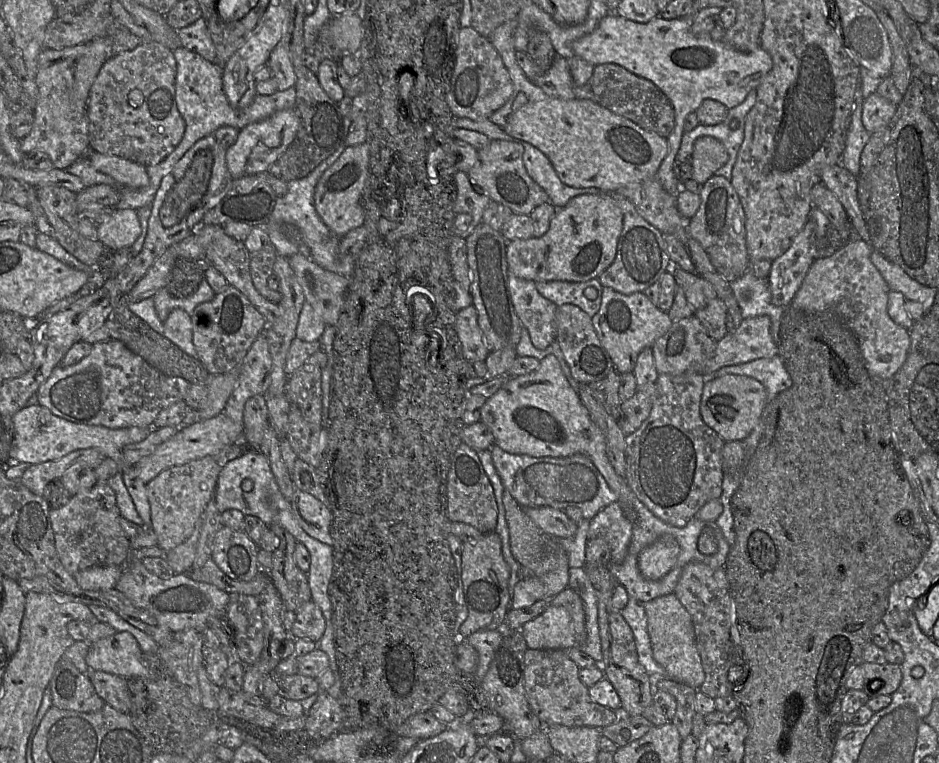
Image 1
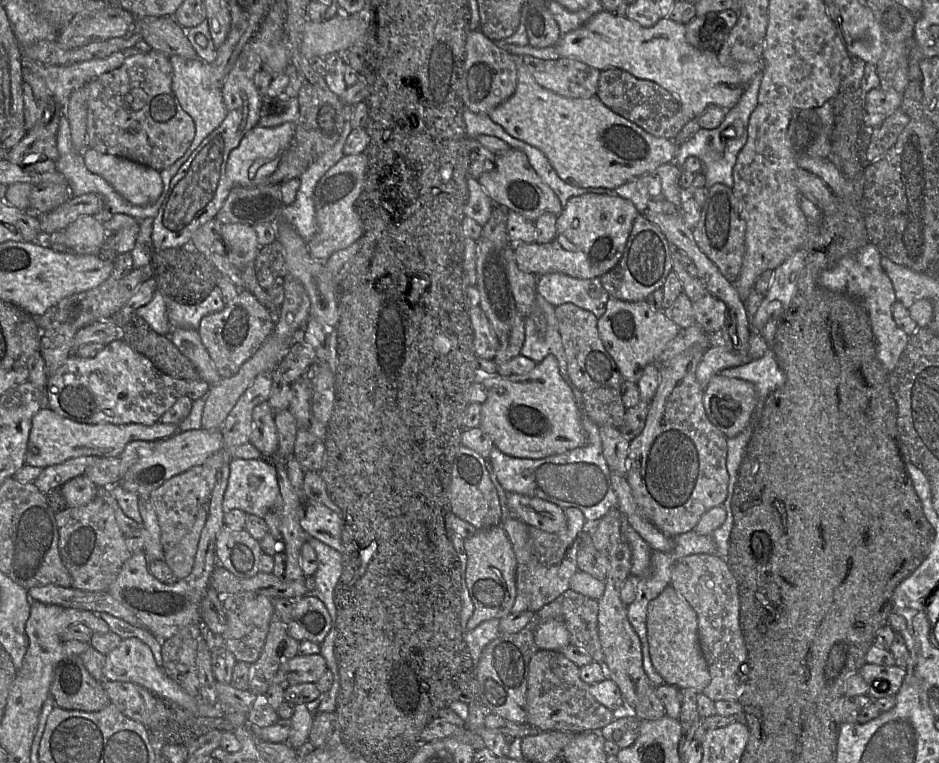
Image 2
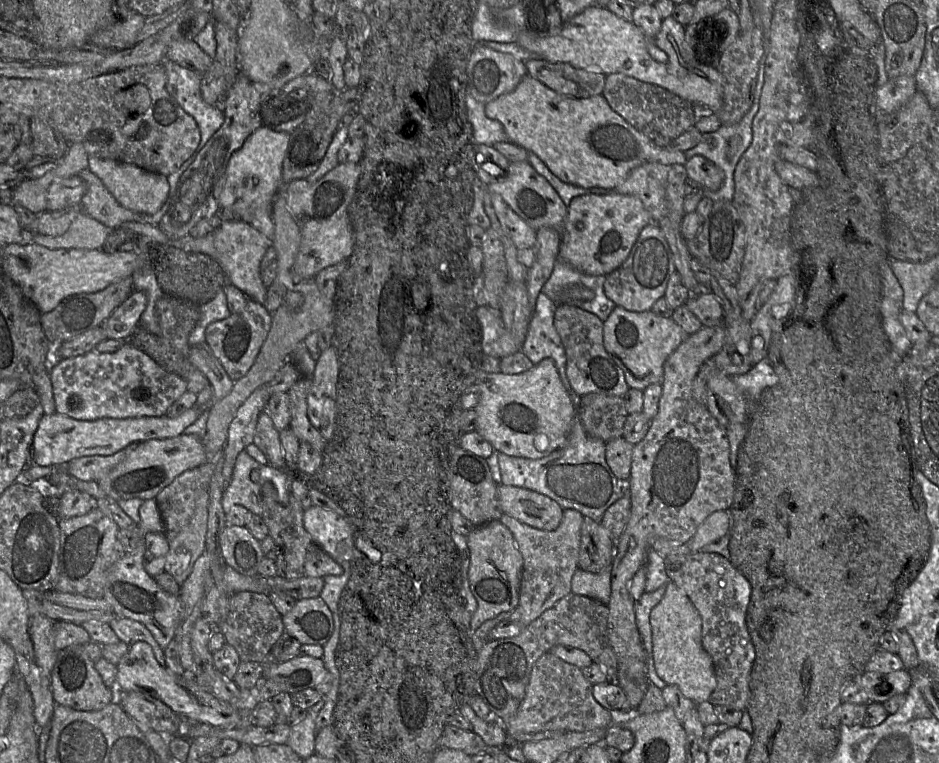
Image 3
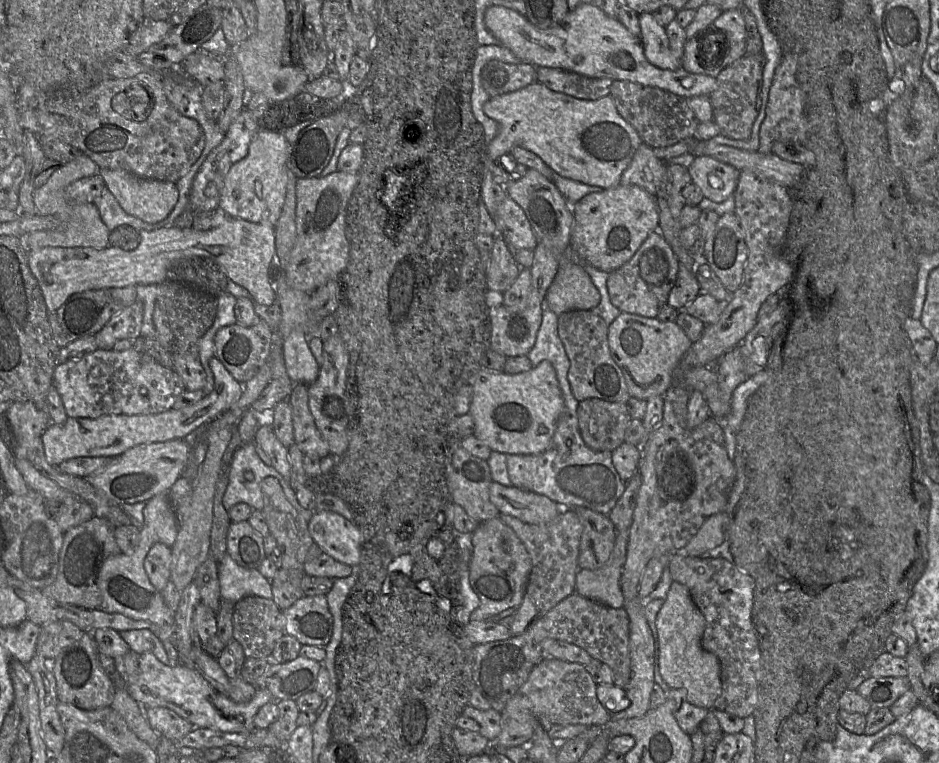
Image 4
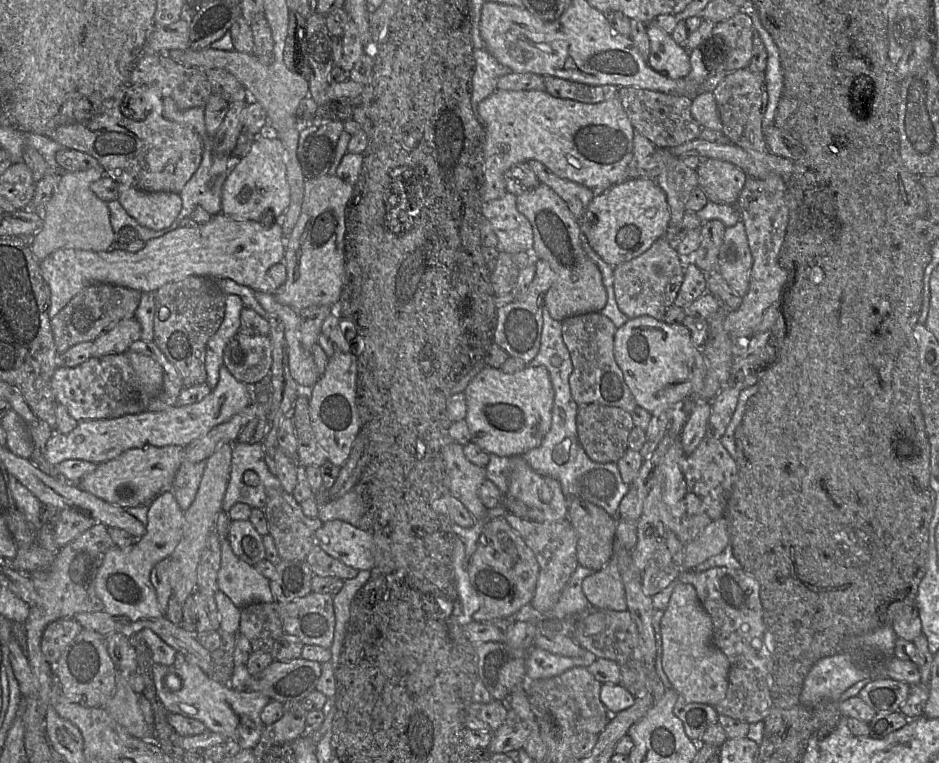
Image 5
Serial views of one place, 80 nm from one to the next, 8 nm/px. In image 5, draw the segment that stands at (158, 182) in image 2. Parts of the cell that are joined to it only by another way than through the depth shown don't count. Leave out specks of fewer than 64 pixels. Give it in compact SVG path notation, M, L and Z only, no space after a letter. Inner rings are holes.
M118 184L118 201L140 225L159 231L171 226L182 208L179 193L144 192Z

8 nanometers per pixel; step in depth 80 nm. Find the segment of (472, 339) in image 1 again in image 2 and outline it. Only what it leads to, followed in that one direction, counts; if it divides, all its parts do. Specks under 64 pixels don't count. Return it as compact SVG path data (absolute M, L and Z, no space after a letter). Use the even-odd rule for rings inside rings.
M480 306L471 307L469 315L474 331L476 356L484 359L493 359L500 347L499 337Z

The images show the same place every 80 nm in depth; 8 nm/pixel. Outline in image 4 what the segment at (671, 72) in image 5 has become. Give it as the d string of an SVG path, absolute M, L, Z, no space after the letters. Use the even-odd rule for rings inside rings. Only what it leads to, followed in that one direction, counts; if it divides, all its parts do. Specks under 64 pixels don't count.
M641 13L638 16L641 28L641 42L644 55L654 66L665 70L677 70L681 59L673 55L665 27L660 25L652 13Z

